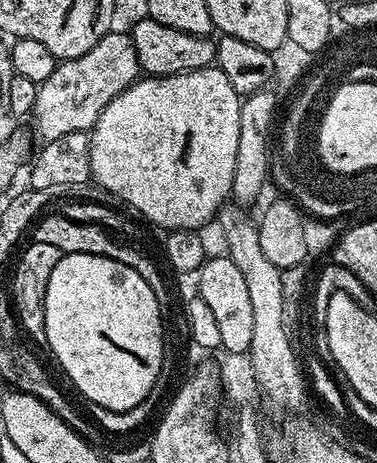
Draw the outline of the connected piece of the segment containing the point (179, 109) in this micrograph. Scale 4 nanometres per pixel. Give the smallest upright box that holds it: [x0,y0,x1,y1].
[90,66,242,232]

